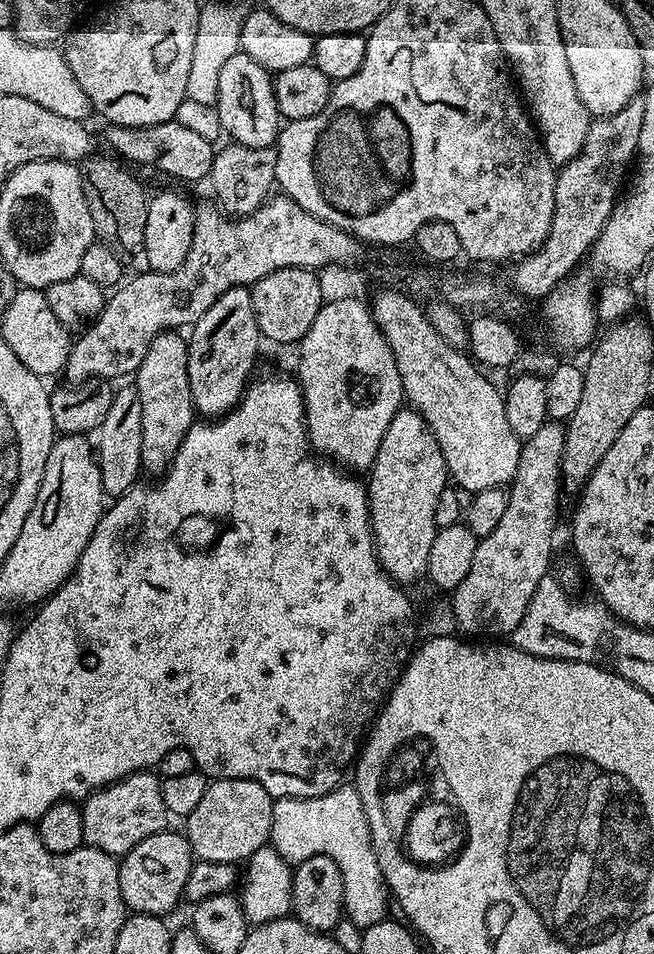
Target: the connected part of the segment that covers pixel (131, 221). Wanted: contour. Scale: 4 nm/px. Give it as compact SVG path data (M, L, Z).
M93 155L79 165L82 190L86 206L90 206L94 230L103 243L110 245L114 254L128 262L139 261L146 250L146 210L149 197L144 196L144 188L139 178L132 173L135 171L131 167L111 155L100 155Z

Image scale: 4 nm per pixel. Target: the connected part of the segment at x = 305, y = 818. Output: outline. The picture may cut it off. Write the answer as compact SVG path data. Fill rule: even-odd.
M341 783L340 787L335 788L333 792L327 792L321 796L315 796L314 798L280 798L273 803L272 809L274 810L274 818L272 819L272 839L270 841L271 846L265 846L259 848L255 854L246 862L246 868L248 873L243 873L242 876L242 888L244 884L244 893L239 893L238 899L241 906L244 907L244 913L248 919L249 925L255 926L258 924L266 924L271 920L278 920L283 916L289 915L292 906L292 874L293 869L290 866L295 866L306 862L306 858L314 858L315 856L329 856L334 863L338 866L338 870L342 870L342 886L344 887L344 910L347 919L353 920L361 930L370 927L372 924L377 924L379 920L385 919L389 915L388 912L388 900L390 904L390 893L388 891L388 885L385 884L382 878L382 870L378 870L378 858L374 858L374 850L372 849L372 839L370 838L370 822L366 822L366 814L362 810L362 798L358 798L358 790L351 783Z

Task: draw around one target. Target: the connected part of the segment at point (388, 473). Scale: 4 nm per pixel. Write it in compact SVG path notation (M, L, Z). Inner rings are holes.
M408 406L401 407L394 422L390 422L390 430L386 430L386 438L382 438L382 446L366 476L368 513L372 523L372 541L376 543L376 557L384 573L401 586L409 586L415 580L423 581L428 575L430 546L434 546L438 531L434 522L434 509L438 507L438 494L442 494L449 484L450 473L434 434L419 412Z

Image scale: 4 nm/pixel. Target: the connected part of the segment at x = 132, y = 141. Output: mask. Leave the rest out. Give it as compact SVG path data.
M179 119L167 120L149 128L131 128L113 124L105 127L104 140L113 148L111 151L129 165L145 164L146 167L153 168L156 172L165 172L176 180L207 181L217 149L198 129L180 123Z

